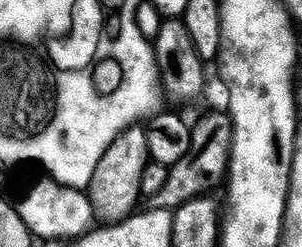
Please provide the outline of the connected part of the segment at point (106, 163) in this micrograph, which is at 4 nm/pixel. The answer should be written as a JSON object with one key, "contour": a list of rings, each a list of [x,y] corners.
{"contour":[[[144,126],[128,127],[119,137],[115,137],[115,141],[111,141],[111,149],[103,153],[94,173],[94,179],[87,188],[90,205],[102,224],[122,223],[138,210],[137,202],[142,202],[143,199],[141,194],[143,169],[147,169],[150,161]]]}

